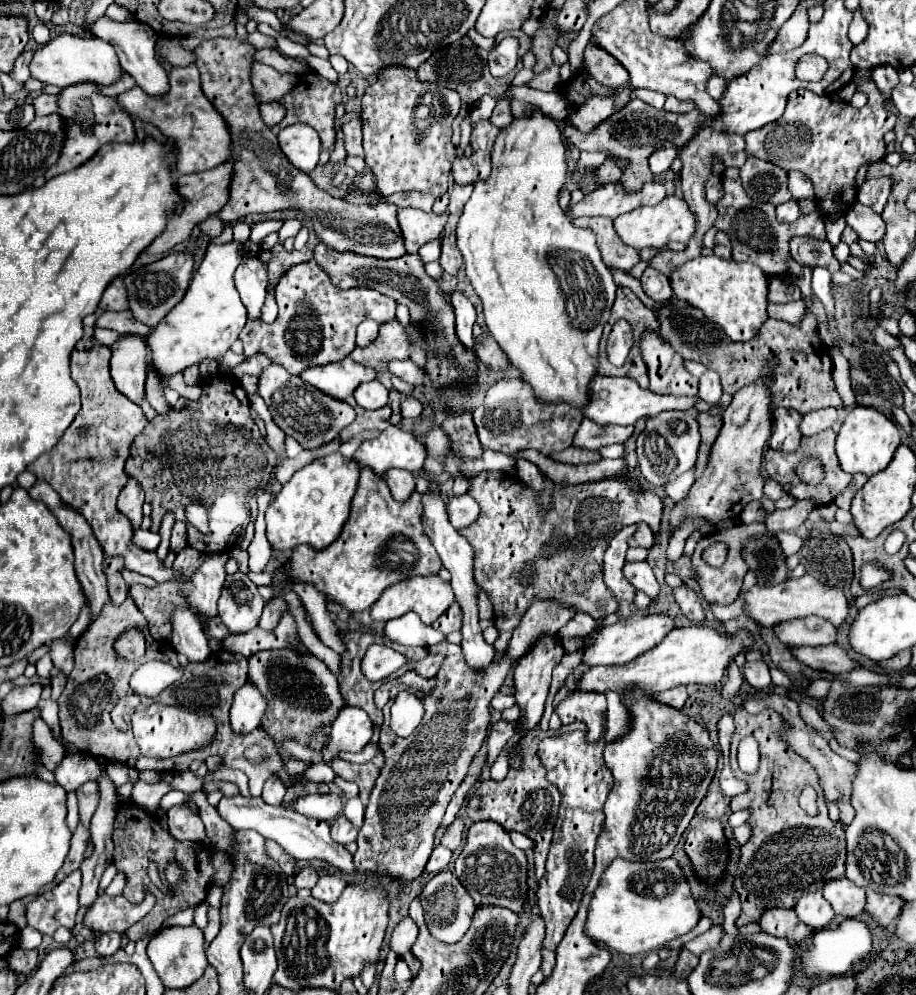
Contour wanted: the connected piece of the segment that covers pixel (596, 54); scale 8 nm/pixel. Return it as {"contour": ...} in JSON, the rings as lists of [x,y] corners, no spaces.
{"contour":[[[589,44],[585,48],[585,70],[603,86],[619,88],[627,82],[627,70],[615,62],[605,50],[597,48],[595,44]]]}

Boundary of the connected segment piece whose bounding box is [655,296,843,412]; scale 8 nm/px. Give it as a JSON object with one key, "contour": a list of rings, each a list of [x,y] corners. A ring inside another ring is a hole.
{"contour":[[[675,296],[667,304],[661,304],[655,316],[661,326],[661,338],[667,340],[683,358],[701,362],[709,370],[715,370],[721,376],[727,394],[735,394],[739,388],[755,382],[767,362],[767,366],[775,368],[775,380],[771,384],[773,406],[795,408],[801,412],[811,412],[825,406],[843,406],[831,378],[831,358],[827,358],[827,348],[817,334],[817,320],[809,312],[797,326],[769,318],[763,324],[763,334],[757,334],[749,342],[733,342],[719,326],[709,322],[701,310],[677,300]]]}

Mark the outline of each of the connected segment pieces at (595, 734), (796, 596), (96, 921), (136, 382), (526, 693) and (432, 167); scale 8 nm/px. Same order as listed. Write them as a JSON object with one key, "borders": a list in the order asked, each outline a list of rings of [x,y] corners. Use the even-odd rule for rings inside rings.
{"borders":[[[[577,692],[565,698],[555,712],[559,714],[563,724],[571,724],[575,720],[581,720],[591,728],[591,742],[597,742],[603,734],[605,720],[607,720],[607,702],[603,694],[595,692]]],[[[805,574],[801,578],[787,578],[787,582],[781,582],[775,586],[755,584],[751,590],[745,592],[745,606],[743,606],[743,614],[747,618],[751,618],[757,626],[773,626],[783,620],[805,618],[811,614],[821,616],[835,626],[841,626],[847,618],[847,612],[849,612],[849,606],[847,606],[845,594],[837,588],[823,586],[809,574]]],[[[99,896],[91,908],[87,908],[83,924],[91,932],[125,932],[129,926],[139,922],[149,910],[153,908],[151,902],[143,900],[141,904],[131,904],[123,896]]],[[[121,336],[113,346],[111,378],[121,394],[131,402],[141,404],[145,398],[147,348],[139,336]]],[[[547,636],[543,638],[543,642],[535,644],[535,648],[523,656],[517,666],[513,668],[513,698],[515,698],[515,704],[521,708],[521,716],[517,720],[517,726],[515,726],[515,732],[525,736],[529,730],[533,730],[541,716],[543,716],[543,704],[545,704],[545,698],[549,694],[549,684],[551,684],[551,672],[553,668],[561,662],[563,658],[563,648],[559,644],[559,638],[557,636]]],[[[387,68],[363,96],[363,148],[367,166],[375,172],[381,196],[395,192],[445,194],[451,182],[451,162],[455,146],[451,142],[451,122],[459,114],[461,98],[455,90],[435,92],[437,86],[419,82],[415,70]]]]}

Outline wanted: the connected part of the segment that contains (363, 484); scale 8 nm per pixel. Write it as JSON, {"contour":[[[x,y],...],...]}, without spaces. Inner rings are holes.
{"contour":[[[363,468],[351,500],[351,516],[339,538],[323,550],[295,546],[287,560],[277,568],[271,586],[275,592],[285,592],[297,582],[307,582],[349,612],[363,612],[379,600],[387,586],[413,576],[437,574],[441,562],[423,530],[423,504],[419,498],[421,494],[415,492],[407,502],[395,502],[385,480]],[[401,534],[413,544],[401,544]],[[409,546],[413,546],[415,552],[407,552]]]}

